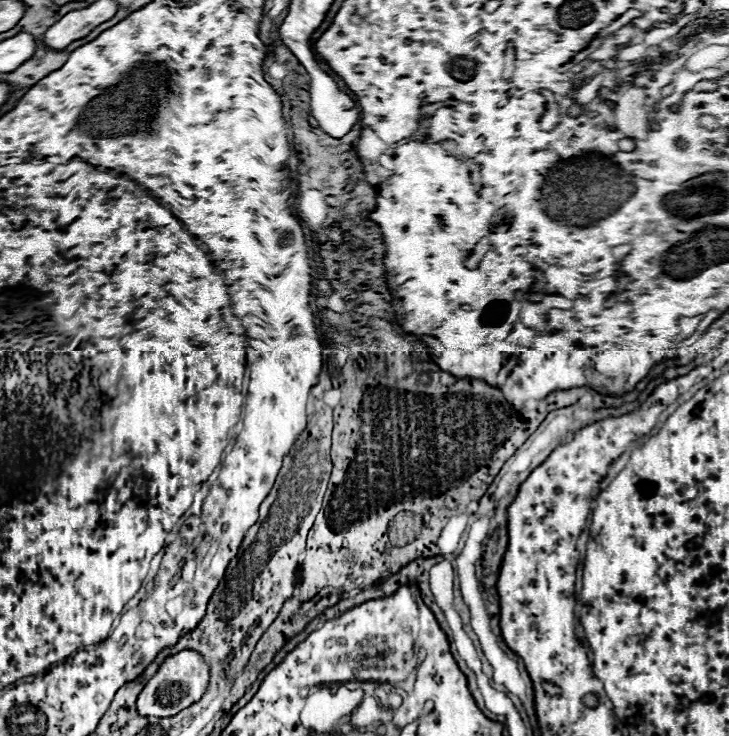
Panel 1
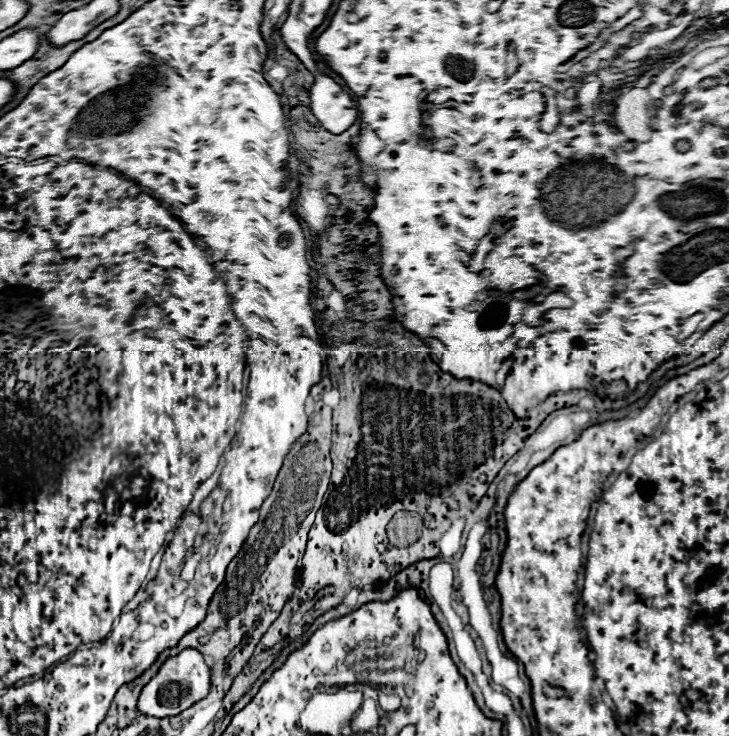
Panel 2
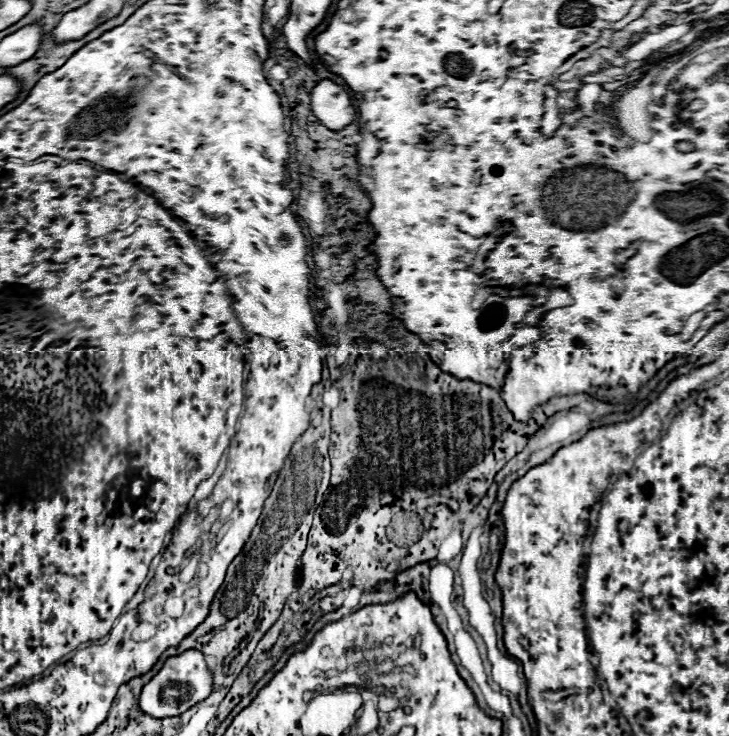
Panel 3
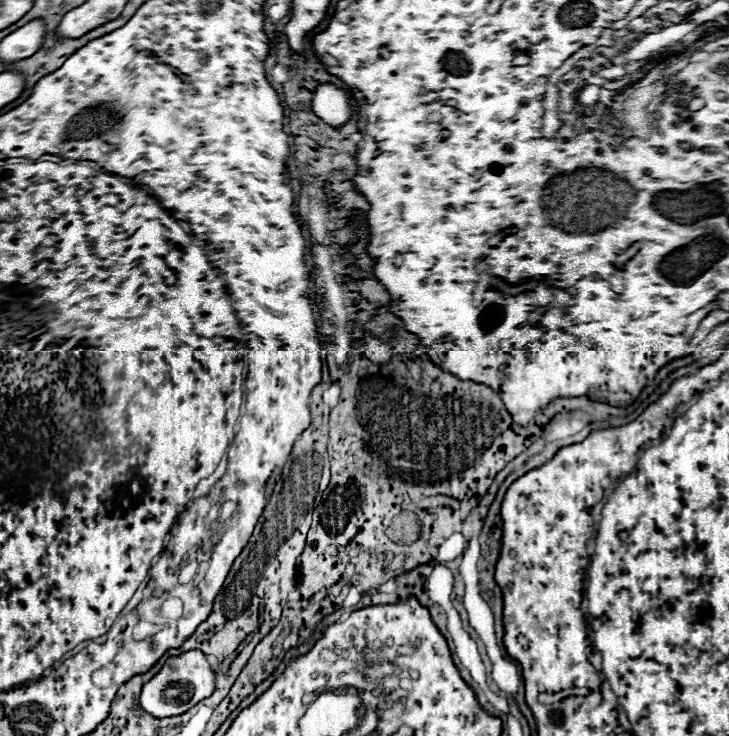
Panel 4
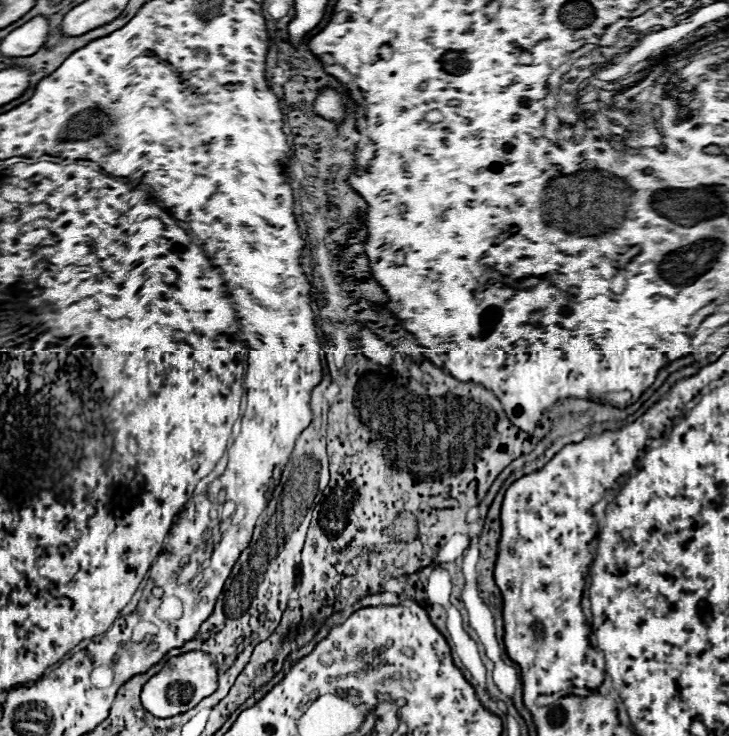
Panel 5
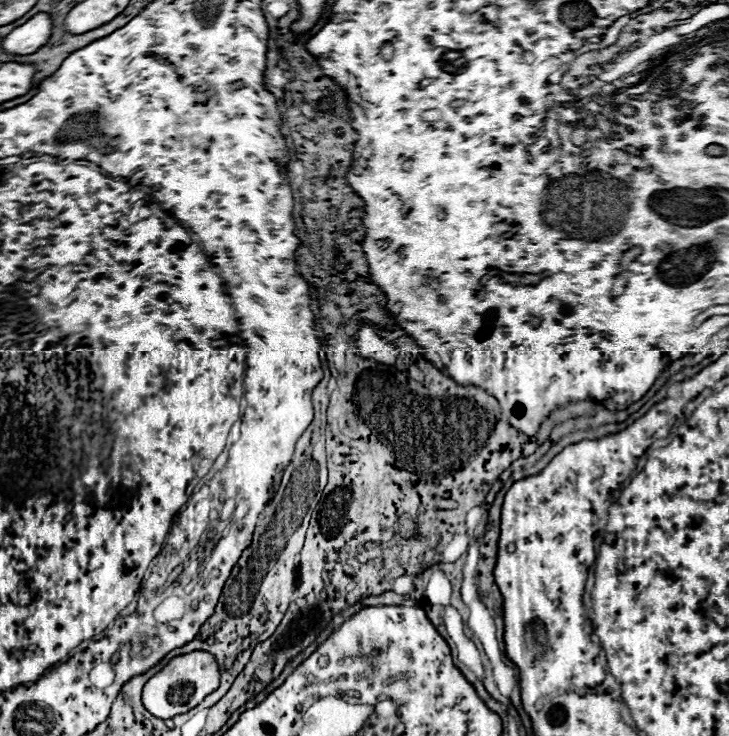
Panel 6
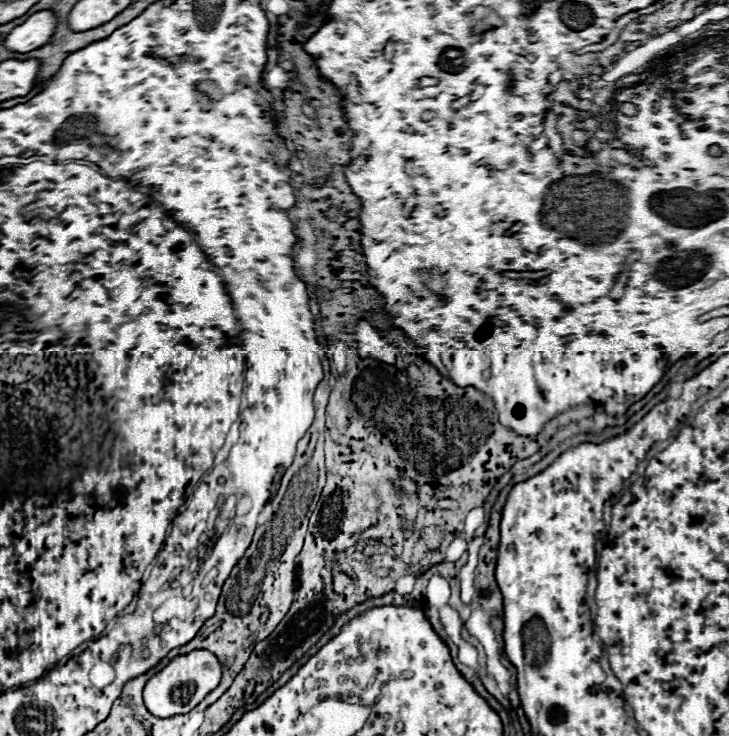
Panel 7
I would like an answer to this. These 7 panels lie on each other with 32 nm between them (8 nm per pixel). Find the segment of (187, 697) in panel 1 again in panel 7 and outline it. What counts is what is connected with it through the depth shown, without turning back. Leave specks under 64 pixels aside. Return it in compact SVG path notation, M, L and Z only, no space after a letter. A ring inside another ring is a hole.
M194 650L184 656L176 656L166 668L162 668L158 674L154 674L146 688L144 688L144 704L146 708L160 718L170 718L176 714L186 714L196 704L204 700L206 694L210 694L222 678L222 666L216 658L216 654L208 650Z

